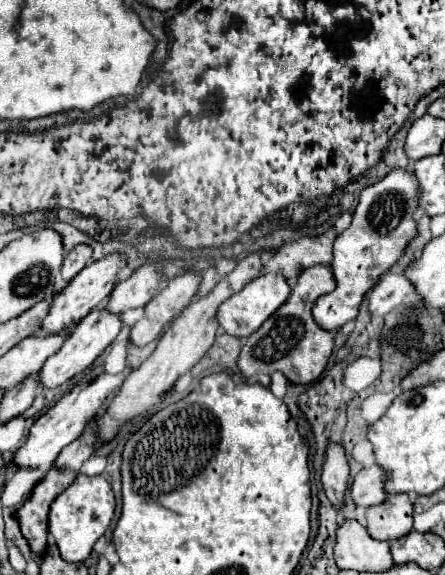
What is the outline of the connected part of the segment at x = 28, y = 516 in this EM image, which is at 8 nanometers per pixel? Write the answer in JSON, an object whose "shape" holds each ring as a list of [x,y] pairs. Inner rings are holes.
{"shape":[[[51,468],[47,476],[33,488],[31,496],[19,510],[21,532],[39,558],[43,558],[47,550],[49,506],[55,500],[55,496],[59,496],[59,492],[67,490],[73,484],[75,476],[75,472],[57,472],[57,468]]]}

